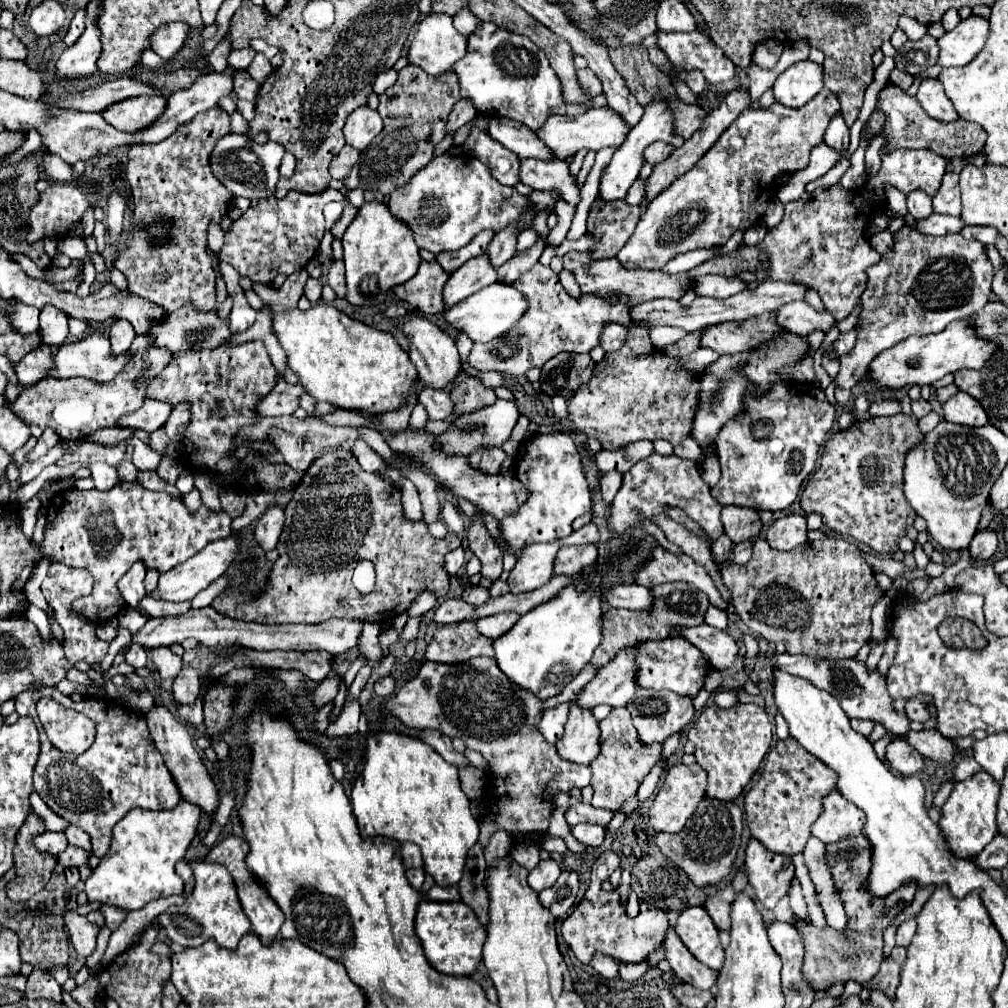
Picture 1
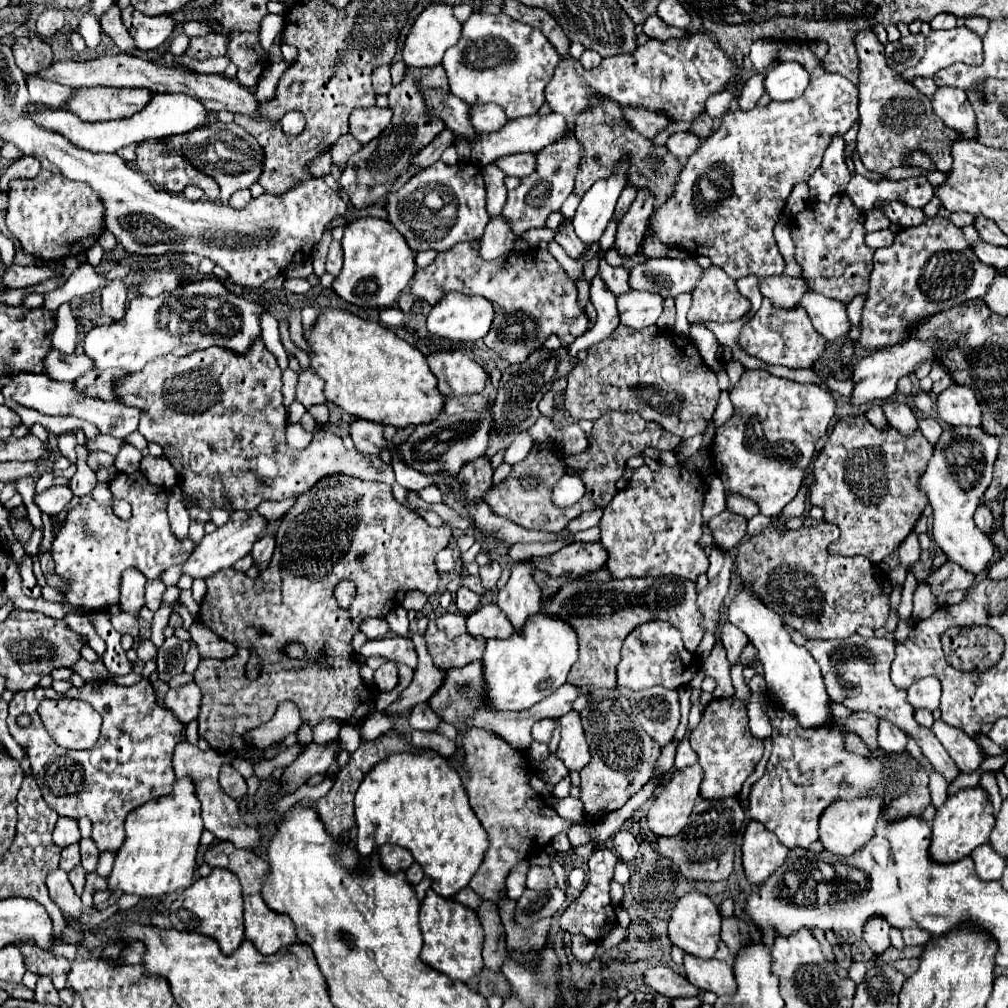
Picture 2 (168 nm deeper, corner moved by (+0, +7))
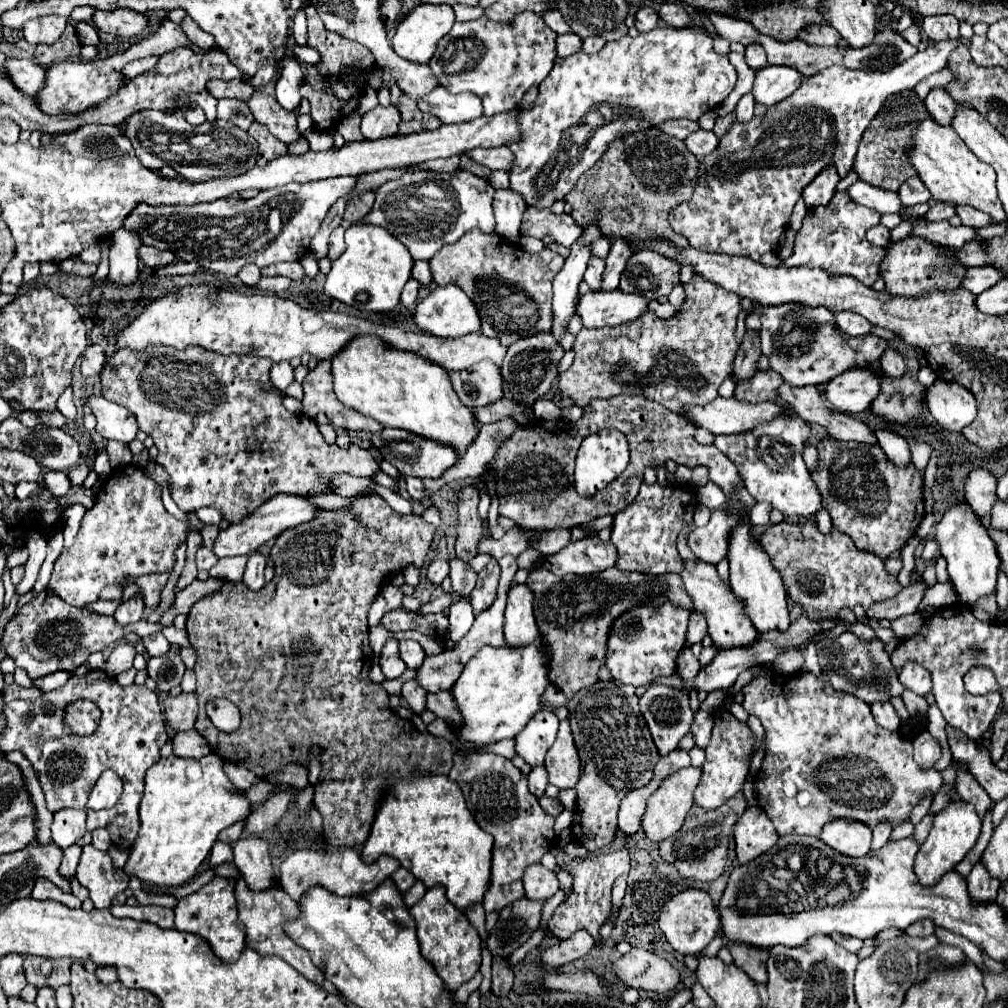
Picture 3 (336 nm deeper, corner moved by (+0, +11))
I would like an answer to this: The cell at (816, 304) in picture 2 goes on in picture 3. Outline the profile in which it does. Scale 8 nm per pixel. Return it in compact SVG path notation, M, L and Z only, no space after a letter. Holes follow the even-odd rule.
M850 311L836 313L836 323L838 323L838 327L840 327L846 335L850 335L850 337L868 335L870 329L872 329L872 325L870 325L866 319L862 319L862 315L854 315L854 313L850 313Z

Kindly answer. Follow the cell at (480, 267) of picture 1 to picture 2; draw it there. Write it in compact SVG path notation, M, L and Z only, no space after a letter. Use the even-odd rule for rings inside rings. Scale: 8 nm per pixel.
M496 217L496 219L490 219L490 223L486 225L478 253L482 259L492 261L510 253L514 241L516 237L514 233L510 233L510 227L506 225L504 217Z

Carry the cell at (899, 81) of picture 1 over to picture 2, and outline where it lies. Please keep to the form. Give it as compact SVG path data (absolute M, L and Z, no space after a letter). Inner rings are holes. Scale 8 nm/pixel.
M922 77L922 79L912 79L910 81L914 87L918 87L918 91L922 91L924 95L932 95L934 91L936 91L936 83L934 83L934 79L932 77Z

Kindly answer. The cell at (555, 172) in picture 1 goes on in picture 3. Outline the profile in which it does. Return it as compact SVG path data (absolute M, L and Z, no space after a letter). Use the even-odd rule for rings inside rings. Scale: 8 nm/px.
M492 147L492 149L474 149L474 151L466 151L466 157L470 157L472 161L486 165L488 169L504 169L508 171L510 165L514 163L514 155L512 151L508 151L508 147Z

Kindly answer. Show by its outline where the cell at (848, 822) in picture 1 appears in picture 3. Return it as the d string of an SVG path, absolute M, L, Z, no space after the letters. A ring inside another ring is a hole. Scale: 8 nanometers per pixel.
M834 819L822 829L820 839L846 857L864 857L870 853L872 831L858 821Z

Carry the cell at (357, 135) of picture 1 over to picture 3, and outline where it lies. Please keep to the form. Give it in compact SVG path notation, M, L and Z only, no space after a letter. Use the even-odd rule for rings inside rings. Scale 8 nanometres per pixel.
M378 105L376 109L368 111L362 117L362 135L366 139L380 139L380 137L392 137L398 133L400 125L400 111L394 105L382 107Z

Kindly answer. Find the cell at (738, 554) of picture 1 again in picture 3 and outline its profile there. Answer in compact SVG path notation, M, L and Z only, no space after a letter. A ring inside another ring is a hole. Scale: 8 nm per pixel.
M756 503L756 505L752 507L752 511L750 511L752 523L754 523L754 525L768 525L768 521L770 521L770 511L772 511L770 503Z

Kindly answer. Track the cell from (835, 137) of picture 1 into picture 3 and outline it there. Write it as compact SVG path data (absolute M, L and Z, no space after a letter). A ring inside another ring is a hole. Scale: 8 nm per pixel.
M834 165L822 169L818 173L818 177L812 183L808 183L802 191L802 199L804 199L806 207L814 209L814 207L820 207L820 205L828 205L832 195L834 195L838 181L840 181L840 177L838 177Z

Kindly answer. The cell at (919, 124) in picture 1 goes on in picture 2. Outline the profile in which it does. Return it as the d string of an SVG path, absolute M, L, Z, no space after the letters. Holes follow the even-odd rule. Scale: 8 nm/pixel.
M872 29L860 31L856 35L856 51L860 57L860 131L856 151L860 153L864 167L876 173L886 173L892 167L906 167L904 157L910 151L920 149L932 157L938 171L950 171L950 143L954 143L954 139L962 139L962 135L946 127L942 119L934 115L926 95L922 95L916 87L906 83L900 73L886 65L884 45L876 39Z

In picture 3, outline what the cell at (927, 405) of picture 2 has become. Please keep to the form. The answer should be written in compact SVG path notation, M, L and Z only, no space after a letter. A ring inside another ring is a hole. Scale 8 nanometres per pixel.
M886 349L880 359L881 367L890 377L902 377L905 373L905 363L902 356L894 349Z

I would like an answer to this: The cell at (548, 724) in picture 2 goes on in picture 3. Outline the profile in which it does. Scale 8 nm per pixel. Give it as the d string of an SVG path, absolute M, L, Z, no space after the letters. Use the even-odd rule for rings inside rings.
M540 709L538 715L526 725L524 731L516 735L516 753L530 765L530 769L544 765L546 751L556 739L558 719L552 711Z

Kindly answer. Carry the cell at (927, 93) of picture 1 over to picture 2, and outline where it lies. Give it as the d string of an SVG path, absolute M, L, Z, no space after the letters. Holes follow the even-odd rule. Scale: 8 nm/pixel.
M938 87L930 97L934 113L952 129L964 133L966 139L976 139L978 129L974 121L972 105L964 91L954 87Z

